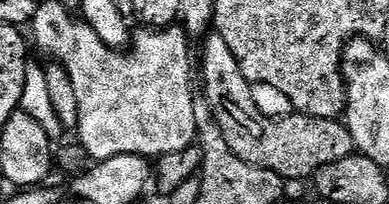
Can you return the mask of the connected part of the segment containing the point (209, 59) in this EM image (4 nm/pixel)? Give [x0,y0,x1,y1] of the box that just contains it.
[198,32,356,180]

